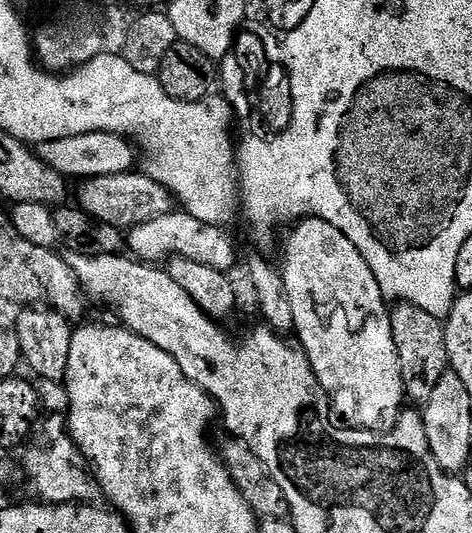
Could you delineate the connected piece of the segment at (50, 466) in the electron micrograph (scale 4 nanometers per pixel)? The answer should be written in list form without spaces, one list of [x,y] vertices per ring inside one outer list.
[[[62,415],[44,419],[43,437],[36,448],[27,452],[23,460],[23,468],[27,471],[27,488],[36,501],[45,504],[73,504],[76,502],[91,502],[97,496],[97,484],[89,471],[89,465],[79,453],[79,447],[73,442],[67,430],[66,419]]]

